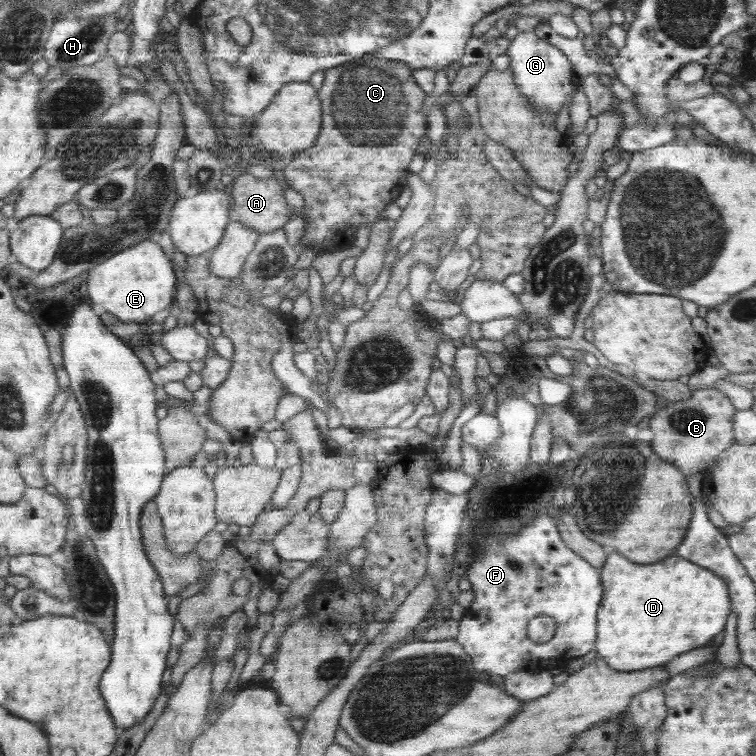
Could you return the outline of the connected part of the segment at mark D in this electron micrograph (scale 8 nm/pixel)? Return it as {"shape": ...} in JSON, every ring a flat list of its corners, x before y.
{"shape":[[614,552,600,571,602,582,606,580,606,594,597,611,598,644,594,650,614,670,666,665,678,652,713,645,734,616,730,585,724,577,684,558,670,556,666,564,634,564]]}

